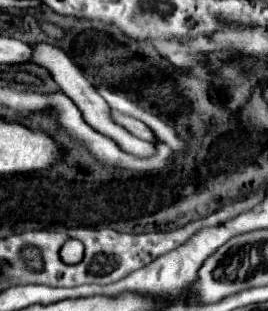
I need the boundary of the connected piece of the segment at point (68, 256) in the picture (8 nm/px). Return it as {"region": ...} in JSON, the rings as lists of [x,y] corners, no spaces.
{"region":[[[68,239],[60,249],[60,257],[68,265],[80,263],[80,259],[84,257],[84,245],[80,241],[76,241],[76,239]]]}

